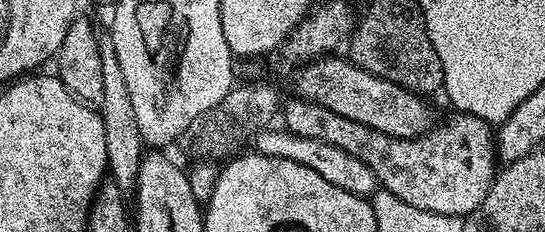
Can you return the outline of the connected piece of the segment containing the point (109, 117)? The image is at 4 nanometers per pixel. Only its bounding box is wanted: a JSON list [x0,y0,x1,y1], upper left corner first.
[98,36,145,194]

